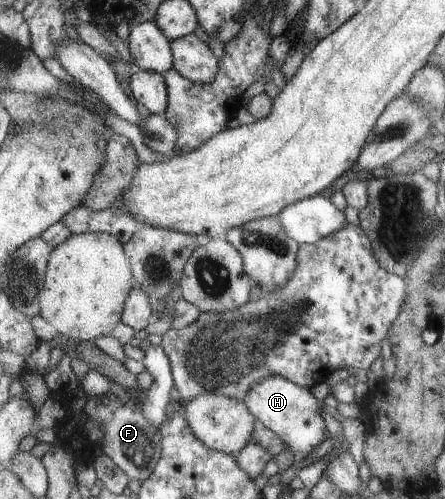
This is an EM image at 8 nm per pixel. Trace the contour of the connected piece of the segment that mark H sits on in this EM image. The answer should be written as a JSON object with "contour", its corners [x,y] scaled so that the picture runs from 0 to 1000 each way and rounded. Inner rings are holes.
{"contour":[[[602,754],[562,780],[562,788],[551,796],[551,806],[598,858],[607,858],[634,874],[645,892],[643,904],[658,910],[654,932],[667,936],[665,944],[688,934],[674,926],[683,924],[683,916],[692,916],[742,872],[733,860],[728,836],[724,836],[719,804],[710,804],[710,796],[697,788],[697,778],[679,776],[645,756]]]}

